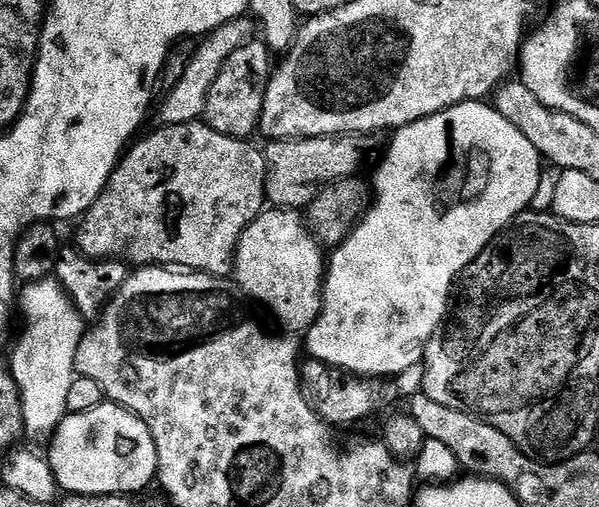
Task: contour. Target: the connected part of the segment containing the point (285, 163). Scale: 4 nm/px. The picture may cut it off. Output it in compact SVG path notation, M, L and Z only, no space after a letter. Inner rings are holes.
M355 136L346 137L302 137L299 141L273 140L272 146L266 149L268 163L268 195L267 200L273 206L281 209L307 210L308 205L320 194L325 185L332 185L336 181L346 180L357 176L361 172L360 164L364 161L364 153Z

